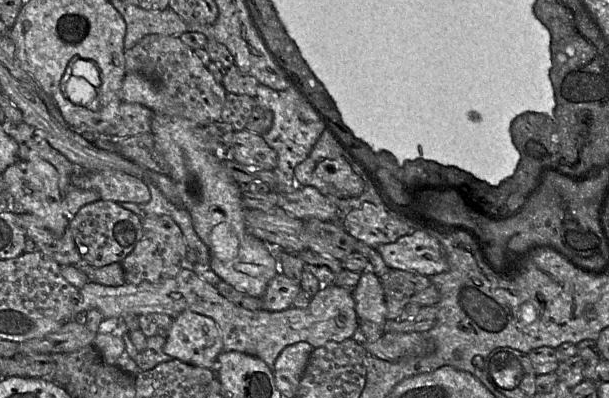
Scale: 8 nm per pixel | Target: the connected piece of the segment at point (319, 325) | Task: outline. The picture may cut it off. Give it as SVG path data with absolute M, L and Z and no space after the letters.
M183 268L175 277L160 283L143 282L137 285L125 283L121 286L105 286L89 281L79 292L80 316L92 309L99 310L107 321L118 320L130 313L137 316L160 313L174 318L184 311L191 311L207 316L216 323L220 331L224 351L236 351L255 356L265 362L272 372L275 361L281 351L292 344L306 342L313 348L318 348L328 343L340 343L349 339L358 339L358 317L355 311L353 292L335 284L323 285L311 298L306 308L290 307L278 312L266 310L250 311L238 307L220 295L214 285L197 276L190 268Z

